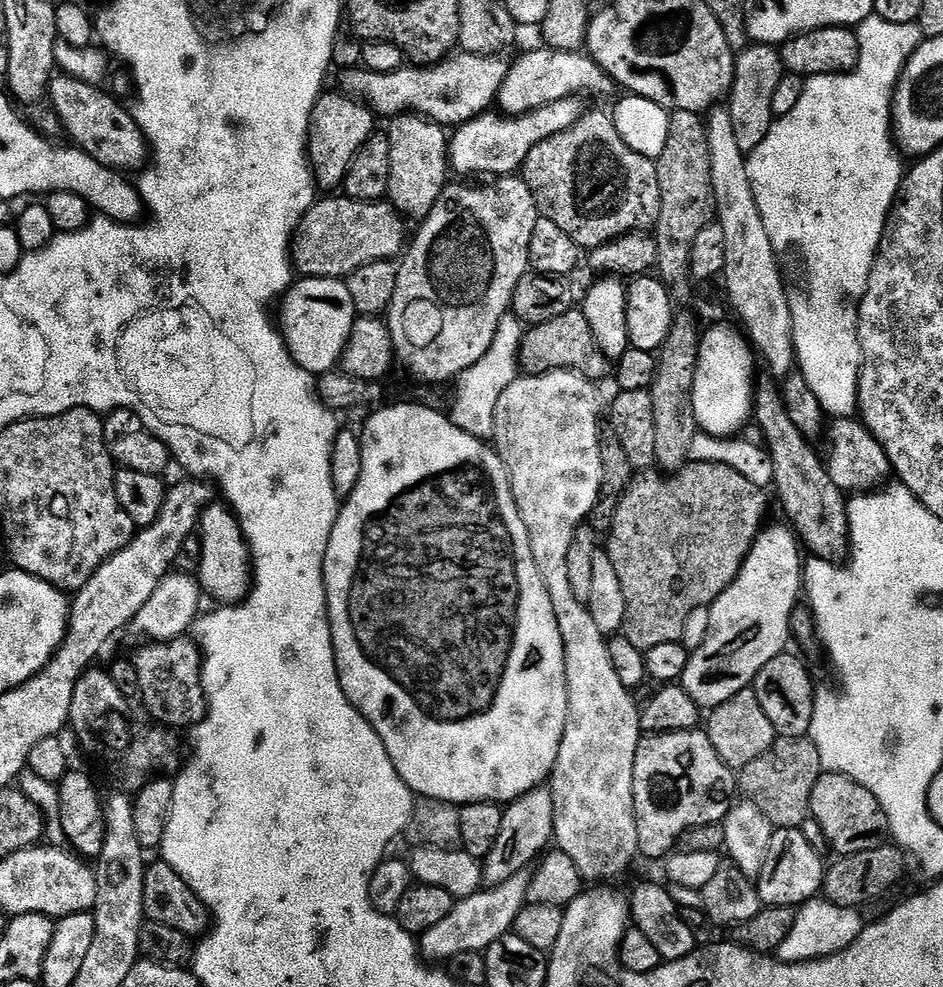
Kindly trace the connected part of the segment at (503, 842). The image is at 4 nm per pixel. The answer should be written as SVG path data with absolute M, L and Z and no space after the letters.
M551 787L535 788L512 801L504 808L502 830L498 834L498 842L494 842L494 850L490 850L490 854L483 857L483 883L495 886L506 882L506 878L514 878L514 874L531 869L549 851L555 831L554 798Z

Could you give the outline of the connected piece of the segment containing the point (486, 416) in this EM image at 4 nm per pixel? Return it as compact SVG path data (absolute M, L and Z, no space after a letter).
M508 322L501 327L498 334L494 334L494 342L486 354L470 370L466 370L461 376L456 377L456 401L452 404L450 419L466 434L477 436L479 440L487 441L496 431L494 426L494 414L498 410L498 398L506 394L508 387L518 379L518 353L520 350L521 333L516 333L517 325Z

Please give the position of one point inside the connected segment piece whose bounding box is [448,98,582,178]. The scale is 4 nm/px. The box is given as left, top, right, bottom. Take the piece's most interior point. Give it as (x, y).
(496, 146)

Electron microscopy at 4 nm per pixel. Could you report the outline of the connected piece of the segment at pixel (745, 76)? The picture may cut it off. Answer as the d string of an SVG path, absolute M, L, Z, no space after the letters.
M753 43L736 56L736 69L726 107L734 122L734 135L738 138L738 150L745 154L762 146L762 138L772 128L774 117L771 112L774 92L781 79L786 75L780 62L779 51L767 44Z

